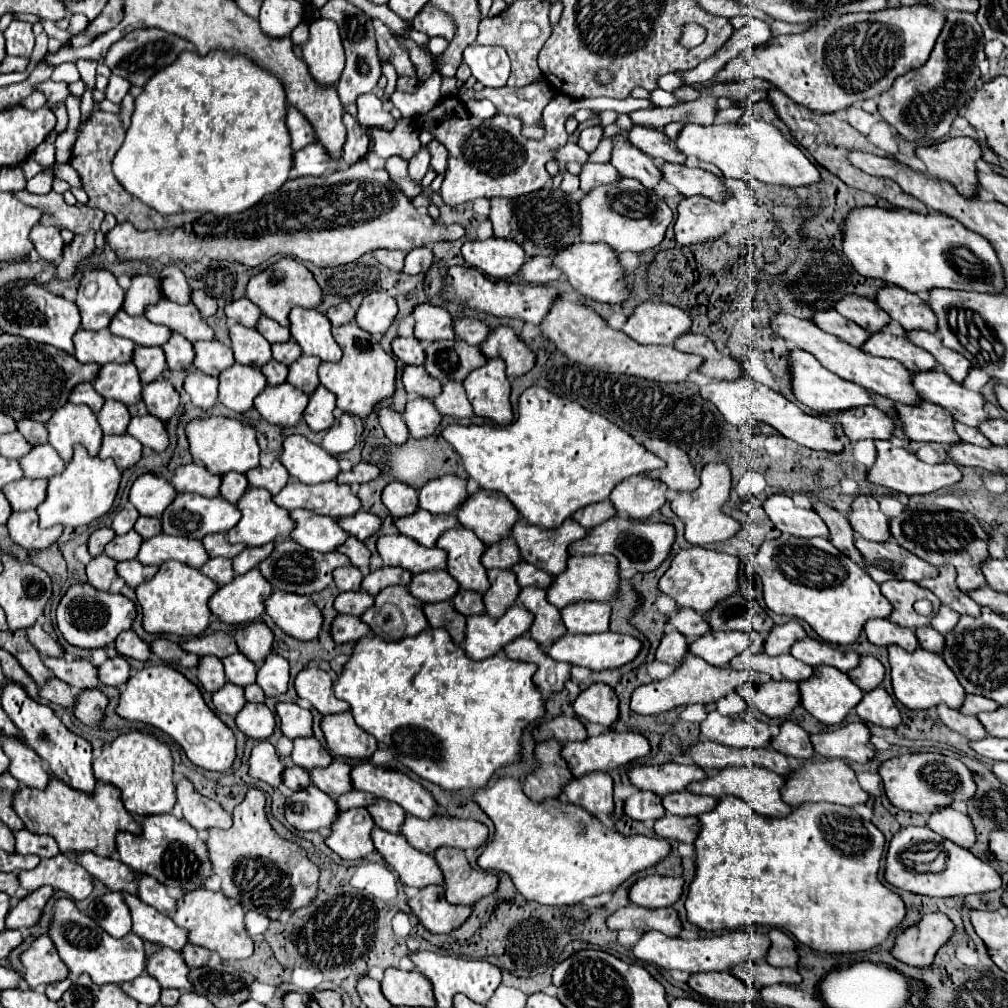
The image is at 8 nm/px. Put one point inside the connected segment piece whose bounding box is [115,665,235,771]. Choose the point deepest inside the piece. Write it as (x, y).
(158, 695)

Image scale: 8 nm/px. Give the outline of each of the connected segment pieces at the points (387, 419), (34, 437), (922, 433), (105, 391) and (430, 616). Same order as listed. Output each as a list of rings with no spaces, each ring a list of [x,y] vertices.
[[[383,405],[379,409],[379,425],[385,431],[385,437],[391,443],[395,443],[395,445],[405,443],[409,439],[409,433],[407,433],[407,425],[403,421],[403,415],[399,411],[395,411],[393,407]]]
[[[19,419],[17,423],[17,431],[31,443],[31,445],[41,445],[47,443],[47,429],[43,423],[31,421],[31,419]]]
[[[923,401],[917,407],[895,403],[895,409],[909,439],[923,443],[941,443],[947,447],[961,443],[959,435],[953,429],[953,417],[947,413],[947,409],[929,401]]]
[[[105,363],[93,383],[103,399],[115,399],[125,405],[141,401],[141,381],[135,365],[131,363]]]
[[[441,601],[441,603],[425,603],[423,613],[429,621],[431,627],[443,627],[449,631],[451,639],[457,645],[463,645],[465,641],[465,615],[453,609],[451,601]]]

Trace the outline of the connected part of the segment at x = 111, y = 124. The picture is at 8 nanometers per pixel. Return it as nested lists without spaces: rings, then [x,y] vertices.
[[[101,109],[91,111],[91,115],[87,117],[87,125],[83,129],[83,135],[77,137],[77,143],[75,143],[71,161],[69,161],[69,165],[79,173],[81,185],[89,195],[87,205],[97,207],[97,209],[101,209],[105,213],[113,213],[119,223],[131,221],[141,231],[145,231],[145,229],[161,229],[165,225],[183,225],[187,221],[197,219],[199,213],[179,213],[179,215],[165,217],[165,215],[157,213],[155,209],[149,209],[147,205],[143,205],[137,197],[133,197],[131,193],[127,193],[121,187],[121,183],[111,173],[111,161],[113,161],[113,155],[117,153],[117,149],[123,145],[123,139],[125,139],[125,129],[121,125],[119,115],[105,113]]]

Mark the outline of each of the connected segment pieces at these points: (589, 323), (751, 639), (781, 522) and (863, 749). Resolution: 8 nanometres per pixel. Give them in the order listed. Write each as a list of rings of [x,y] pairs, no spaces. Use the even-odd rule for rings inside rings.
[[[559,297],[553,303],[551,313],[545,317],[545,321],[539,327],[543,335],[551,339],[553,345],[569,357],[569,361],[605,373],[633,375],[657,383],[685,383],[689,373],[697,371],[703,365],[703,357],[681,353],[675,347],[639,345],[637,341],[631,341],[631,337],[627,337],[623,331],[611,329],[607,321],[601,315],[597,315],[591,307],[581,303],[571,303],[563,297]]]
[[[709,631],[703,637],[689,641],[689,653],[705,659],[709,665],[725,667],[729,661],[743,653],[745,649],[763,651],[763,637],[757,633],[739,633],[739,631]]]
[[[775,493],[767,497],[761,505],[771,519],[771,523],[783,531],[791,533],[795,537],[827,537],[827,525],[819,521],[819,515],[813,509],[801,509],[793,503],[791,497],[783,493]]]
[[[847,723],[835,731],[825,731],[811,735],[815,753],[825,759],[847,759],[857,763],[867,763],[875,757],[875,747],[869,741],[871,733],[865,723]]]

